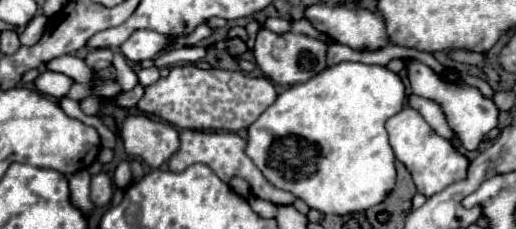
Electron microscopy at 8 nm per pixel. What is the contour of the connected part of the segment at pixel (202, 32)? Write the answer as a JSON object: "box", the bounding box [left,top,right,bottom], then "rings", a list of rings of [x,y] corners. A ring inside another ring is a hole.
{"box":[175,25,213,47],"rings":[[[199,25],[191,34],[184,37],[176,37],[175,47],[195,45],[199,41],[209,37],[213,30],[207,25]]]}

